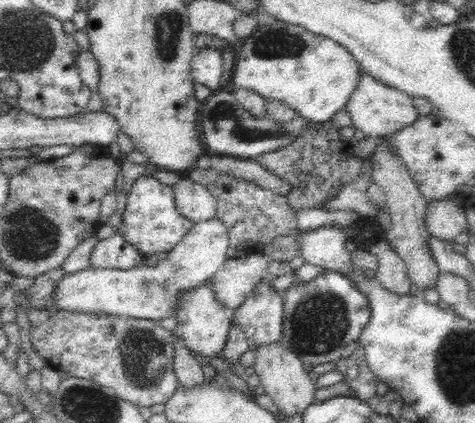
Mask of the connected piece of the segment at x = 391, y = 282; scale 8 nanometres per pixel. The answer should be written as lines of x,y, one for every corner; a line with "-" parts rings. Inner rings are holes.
386,234
379,240
375,239
368,249
379,261
376,280
389,292
398,295
409,295
411,278
405,262
389,243

